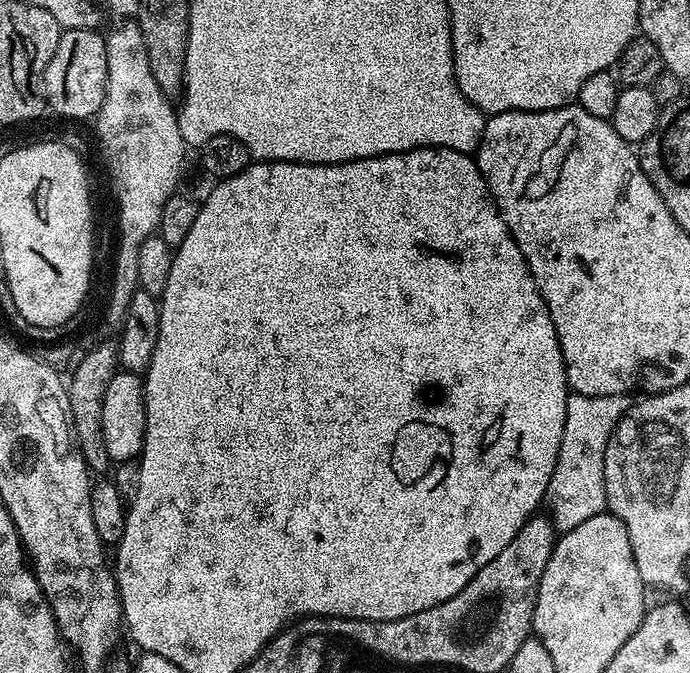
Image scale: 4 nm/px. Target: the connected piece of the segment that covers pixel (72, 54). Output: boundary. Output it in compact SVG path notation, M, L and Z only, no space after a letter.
M70 28L61 31L58 48L50 58L43 77L43 96L47 107L72 120L95 117L106 94L106 82L105 37L94 28Z

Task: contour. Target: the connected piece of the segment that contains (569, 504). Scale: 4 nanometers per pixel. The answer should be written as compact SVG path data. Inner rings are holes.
M569 395L566 402L566 430L562 430L562 446L558 450L558 462L550 478L546 508L557 533L569 532L574 526L582 526L586 518L594 518L606 508L604 485L604 455L616 423L630 407L628 396Z

